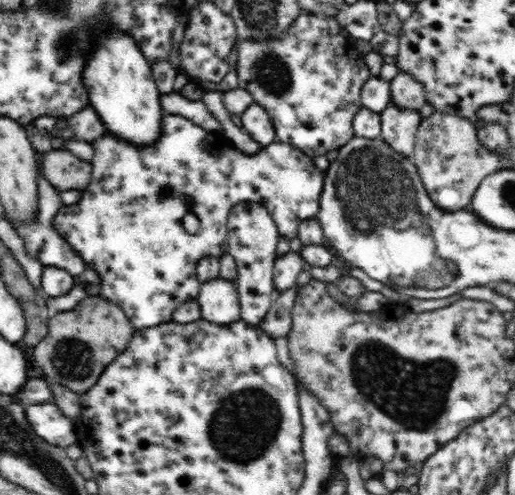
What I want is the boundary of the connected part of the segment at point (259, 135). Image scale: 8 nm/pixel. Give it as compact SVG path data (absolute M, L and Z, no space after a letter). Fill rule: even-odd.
M252 103L246 111L240 114L241 127L253 138L259 146L265 147L276 141L273 122L263 106Z

